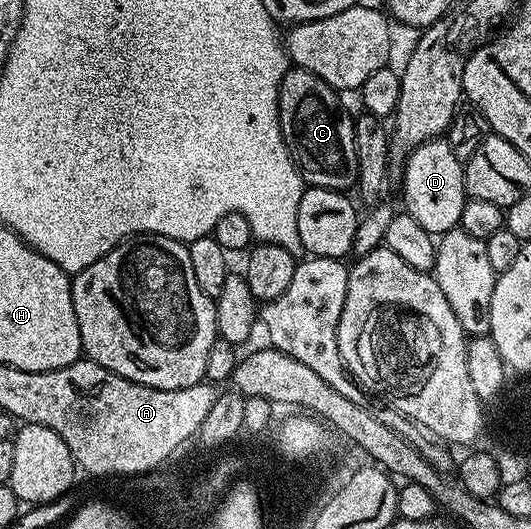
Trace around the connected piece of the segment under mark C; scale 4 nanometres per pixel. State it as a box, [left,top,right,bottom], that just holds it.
[279,67,359,191]

